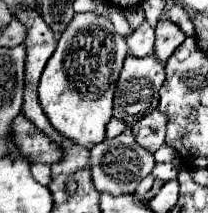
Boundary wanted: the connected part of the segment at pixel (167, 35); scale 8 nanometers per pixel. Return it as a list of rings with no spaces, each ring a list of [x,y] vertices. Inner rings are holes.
[[[159,21],[155,27],[155,33],[157,33],[155,55],[161,63],[165,63],[171,57],[171,53],[183,43],[185,33],[181,31],[179,25],[175,25],[171,21]]]

